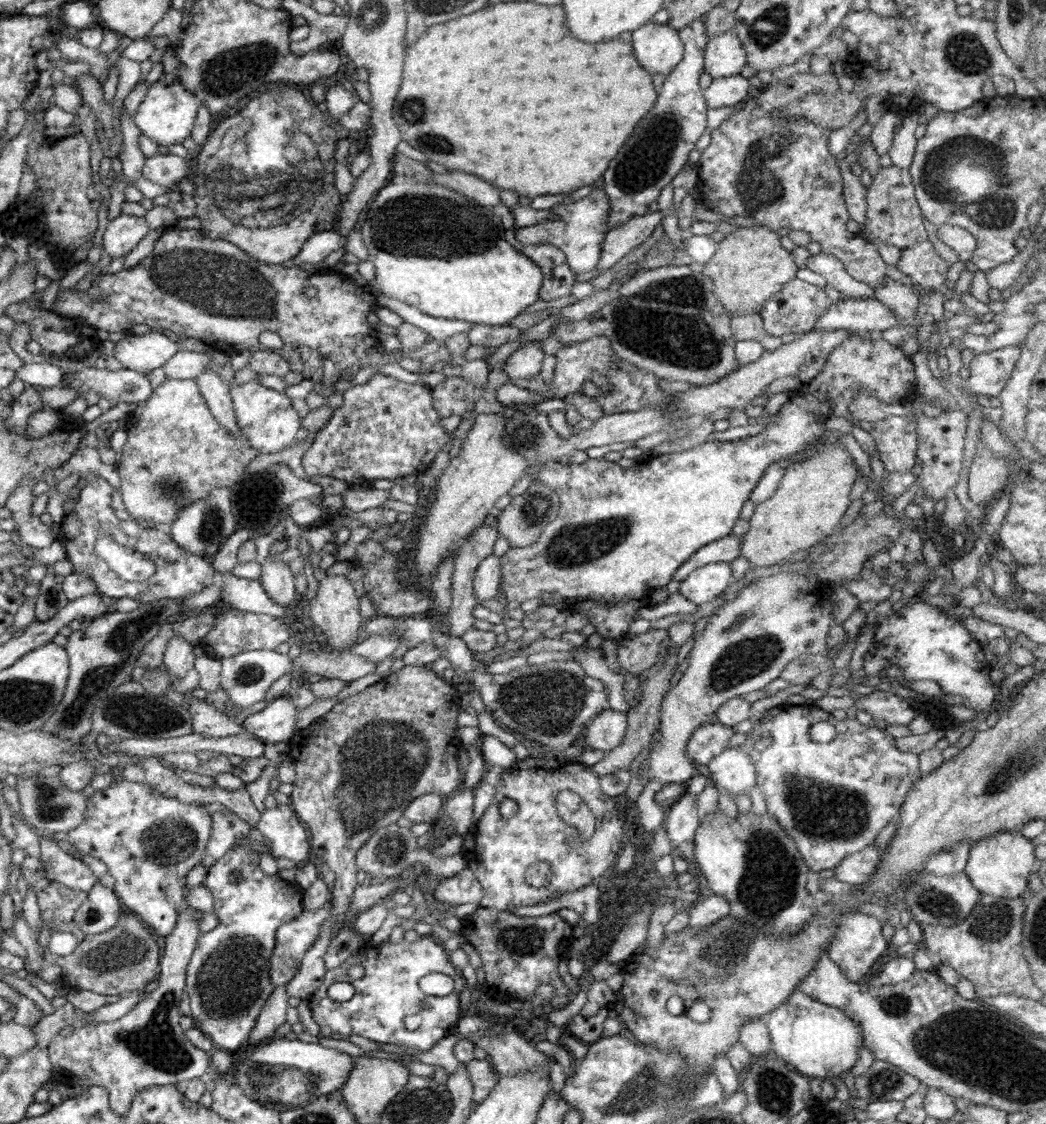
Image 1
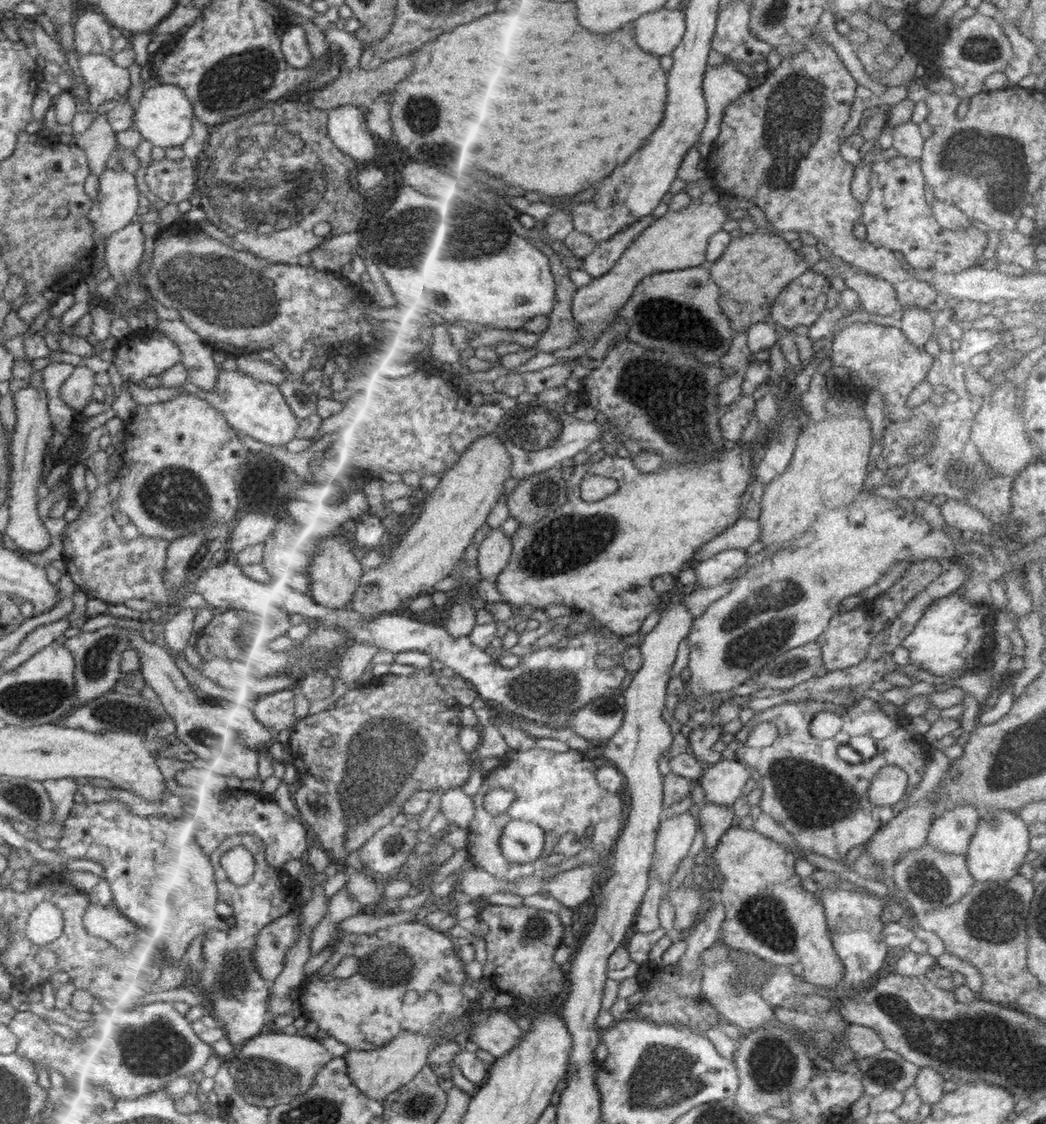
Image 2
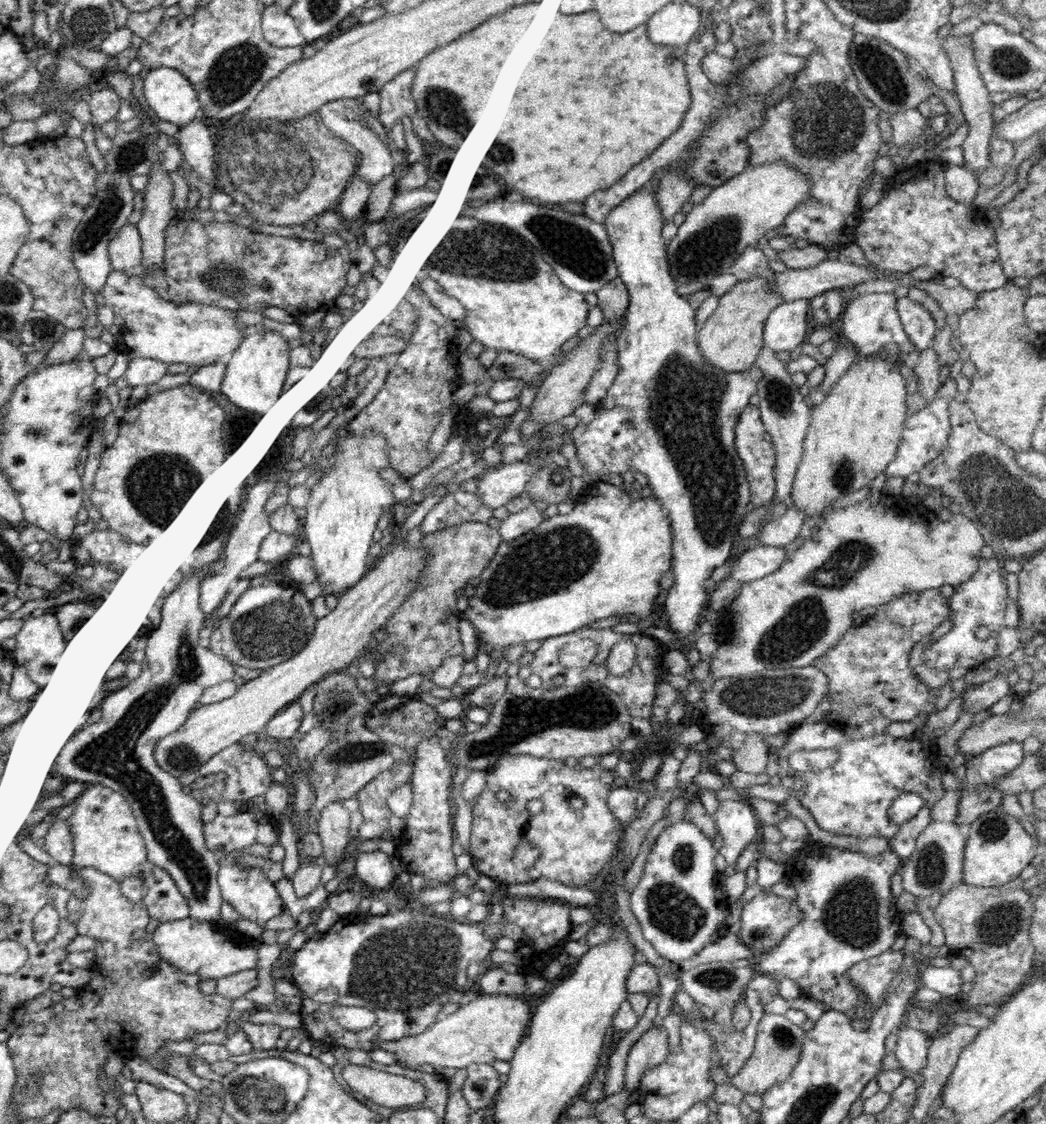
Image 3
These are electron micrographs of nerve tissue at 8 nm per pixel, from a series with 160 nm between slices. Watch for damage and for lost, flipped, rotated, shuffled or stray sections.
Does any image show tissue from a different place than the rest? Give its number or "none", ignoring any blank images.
none

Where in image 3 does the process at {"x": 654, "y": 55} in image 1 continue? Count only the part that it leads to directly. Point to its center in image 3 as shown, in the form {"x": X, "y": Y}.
{"x": 674, "y": 26}

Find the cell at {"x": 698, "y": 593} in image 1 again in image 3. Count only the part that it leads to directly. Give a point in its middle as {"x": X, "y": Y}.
{"x": 759, "y": 562}

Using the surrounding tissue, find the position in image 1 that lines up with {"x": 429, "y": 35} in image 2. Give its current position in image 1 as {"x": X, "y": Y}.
{"x": 431, "y": 29}

